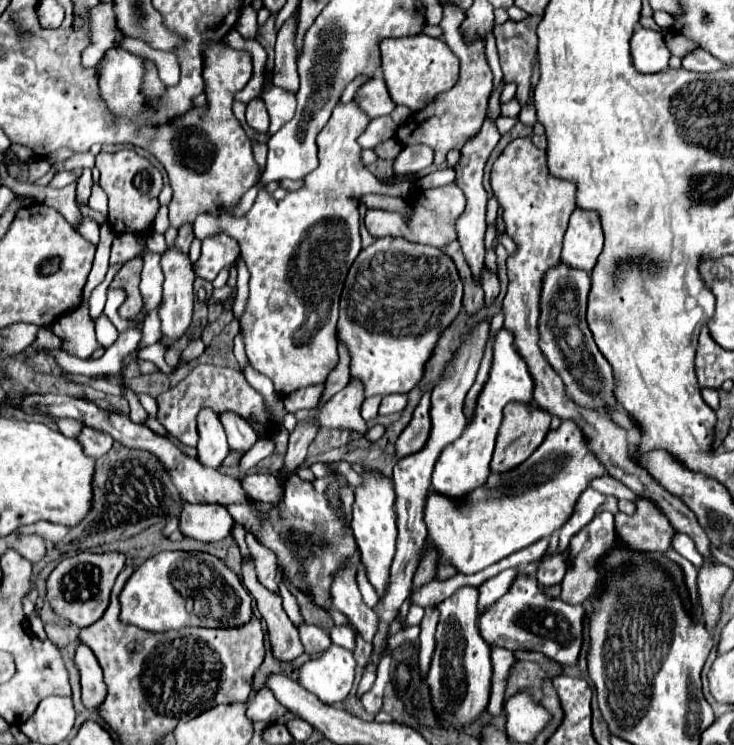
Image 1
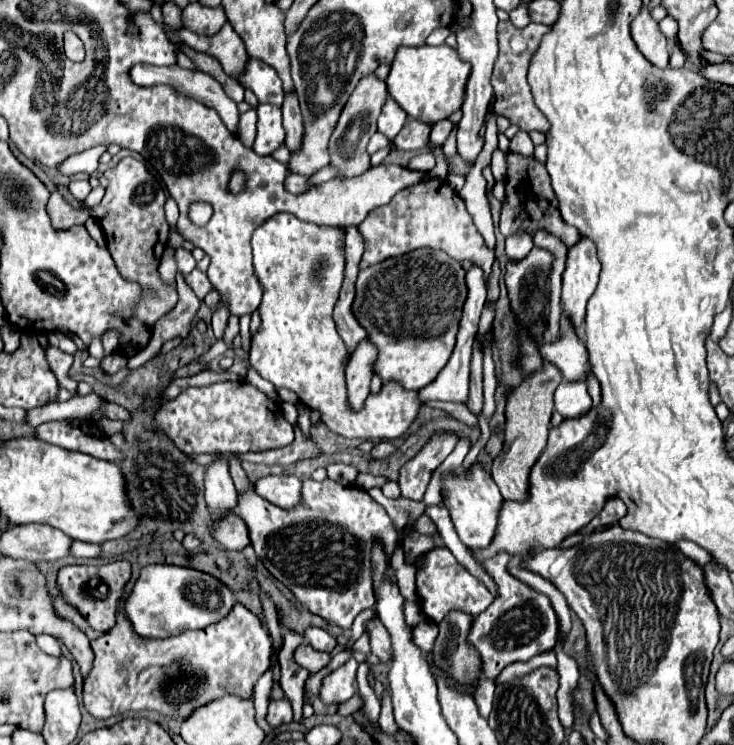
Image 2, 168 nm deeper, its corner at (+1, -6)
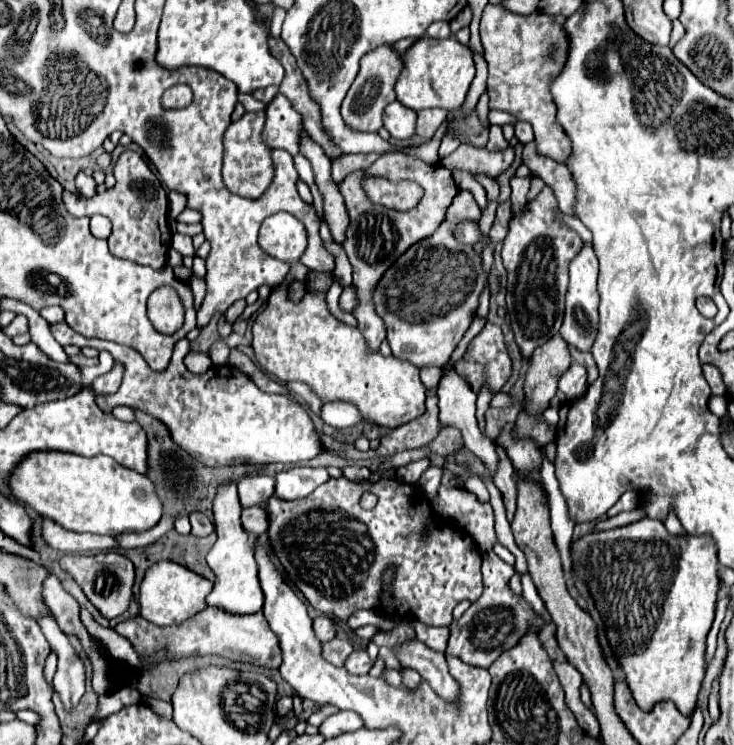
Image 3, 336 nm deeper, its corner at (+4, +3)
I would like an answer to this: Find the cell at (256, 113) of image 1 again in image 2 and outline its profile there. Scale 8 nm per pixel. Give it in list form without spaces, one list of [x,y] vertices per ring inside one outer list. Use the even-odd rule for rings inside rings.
[[[260,104],[256,112],[258,120],[253,150],[261,156],[267,156],[285,140],[282,111],[280,106]]]

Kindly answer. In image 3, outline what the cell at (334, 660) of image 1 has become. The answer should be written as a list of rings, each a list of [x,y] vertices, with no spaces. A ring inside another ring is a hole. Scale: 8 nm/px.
[[[354,651],[350,655],[350,659],[346,659],[346,669],[352,675],[366,675],[372,669],[372,665],[374,665],[374,661],[368,657],[366,651]]]

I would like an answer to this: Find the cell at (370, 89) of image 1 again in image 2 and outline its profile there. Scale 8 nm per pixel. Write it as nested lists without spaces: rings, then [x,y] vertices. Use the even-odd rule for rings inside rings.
[[[387,98],[385,106],[379,114],[379,120],[377,120],[377,128],[381,134],[385,134],[393,140],[393,136],[397,136],[397,132],[403,128],[405,120],[407,120],[405,112],[395,104],[393,98]]]

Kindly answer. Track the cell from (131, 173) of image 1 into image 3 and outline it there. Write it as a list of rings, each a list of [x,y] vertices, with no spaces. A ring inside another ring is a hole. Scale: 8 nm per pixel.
[[[124,151],[118,159],[118,163],[114,165],[114,177],[116,177],[116,185],[112,189],[108,189],[104,195],[96,195],[96,197],[78,197],[70,191],[66,191],[64,195],[64,203],[66,209],[70,209],[70,215],[74,217],[84,217],[84,215],[104,215],[112,221],[112,235],[108,237],[108,245],[110,245],[110,253],[122,259],[130,259],[154,269],[162,269],[166,265],[166,253],[170,249],[170,229],[166,225],[166,215],[164,211],[168,211],[168,199],[166,199],[166,189],[162,187],[162,183],[156,179],[156,175],[150,171],[146,159],[140,153],[134,151]]]

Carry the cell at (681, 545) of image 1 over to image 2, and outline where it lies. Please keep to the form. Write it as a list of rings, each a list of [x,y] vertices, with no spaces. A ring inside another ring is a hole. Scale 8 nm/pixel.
[[[681,540],[681,542],[677,542],[677,548],[679,548],[689,560],[693,560],[697,566],[703,566],[705,562],[711,560],[711,558],[709,558],[709,552],[707,552],[705,548],[697,546],[695,542],[685,542],[685,540]]]

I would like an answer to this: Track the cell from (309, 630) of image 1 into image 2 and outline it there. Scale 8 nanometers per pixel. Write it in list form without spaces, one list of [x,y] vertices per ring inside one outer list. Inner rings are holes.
[[[307,628],[303,636],[315,650],[321,650],[321,652],[333,652],[333,648],[337,646],[335,638],[327,634],[323,628]]]

